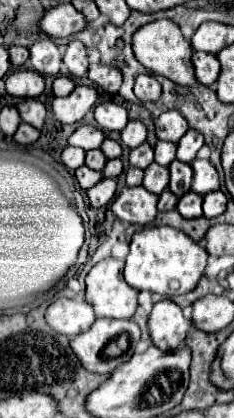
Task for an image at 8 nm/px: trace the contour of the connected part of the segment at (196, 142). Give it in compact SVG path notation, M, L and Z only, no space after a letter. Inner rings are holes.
M189 129L181 141L179 141L179 149L177 149L177 159L183 161L183 163L191 163L195 157L197 157L197 151L201 149L203 145L203 135L199 135L199 131L193 131Z

